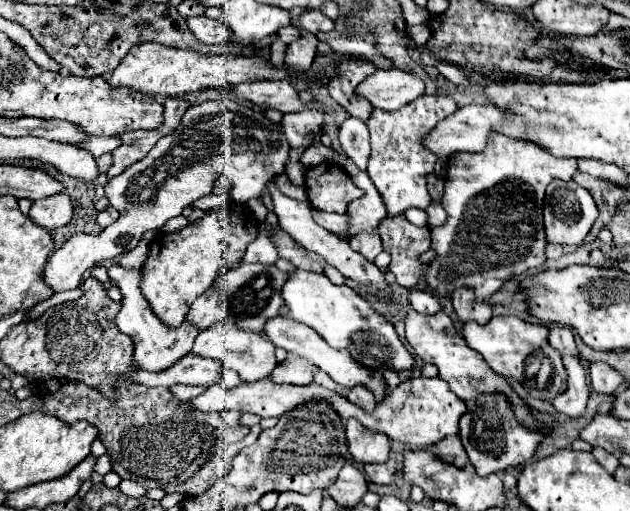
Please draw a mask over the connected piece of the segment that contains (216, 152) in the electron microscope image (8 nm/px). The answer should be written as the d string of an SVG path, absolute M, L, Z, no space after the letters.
M223 99L189 107L171 135L159 139L145 159L105 185L105 195L121 215L119 221L99 235L73 235L49 257L45 269L49 289L59 293L79 287L87 269L103 259L113 259L135 249L145 231L161 229L169 219L179 217L187 205L209 195L215 179L221 175L231 179L231 197L235 201L245 203L253 197L261 197L271 177L283 173L287 155L289 143L283 139L281 125L271 123L265 115L243 103Z

